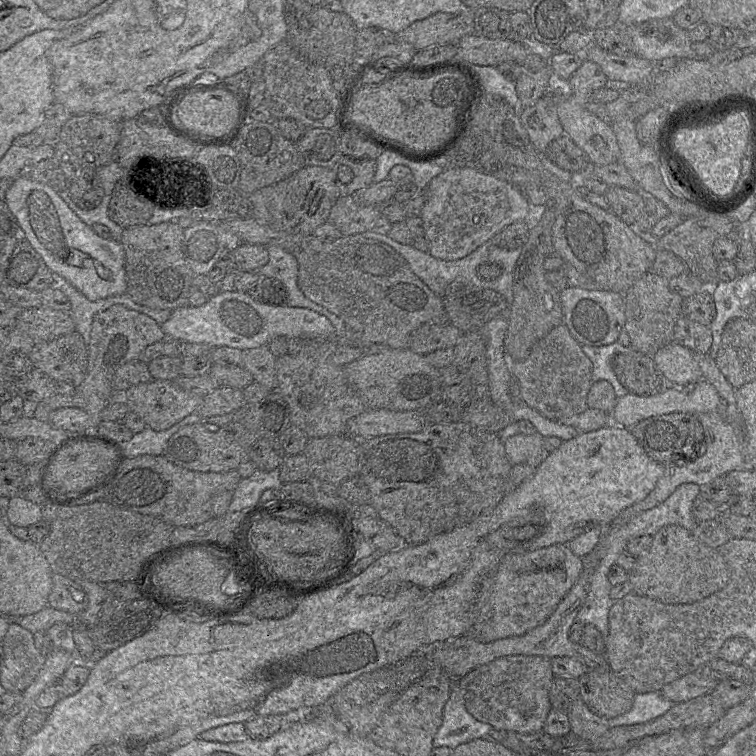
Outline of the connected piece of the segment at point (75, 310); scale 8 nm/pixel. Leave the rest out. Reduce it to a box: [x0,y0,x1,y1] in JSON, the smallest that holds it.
[50,273,152,346]

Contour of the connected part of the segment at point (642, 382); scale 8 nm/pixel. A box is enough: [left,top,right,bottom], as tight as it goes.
[610,351,672,396]

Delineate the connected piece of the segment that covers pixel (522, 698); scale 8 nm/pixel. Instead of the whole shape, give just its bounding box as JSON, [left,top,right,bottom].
[457,655,554,734]

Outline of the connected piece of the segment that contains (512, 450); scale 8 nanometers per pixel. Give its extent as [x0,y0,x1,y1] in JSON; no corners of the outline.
[503,432,547,467]

